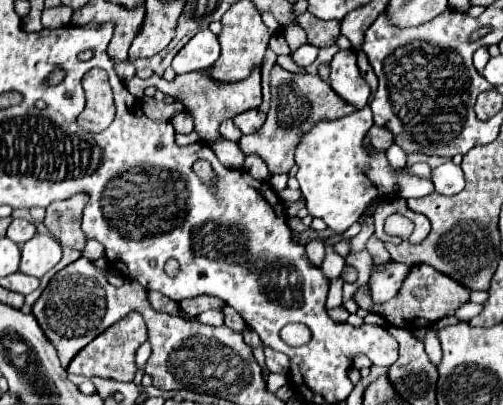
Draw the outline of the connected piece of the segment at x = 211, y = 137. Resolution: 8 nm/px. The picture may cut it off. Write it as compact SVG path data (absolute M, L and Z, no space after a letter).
M256 67L252 71L252 75L244 81L232 83L232 85L220 85L216 81L212 81L204 71L194 71L194 73L186 73L186 75L178 75L174 81L164 81L160 75L152 75L147 79L141 79L135 76L127 85L128 91L137 99L143 97L143 92L147 87L156 87L168 95L172 95L178 101L184 101L184 105L188 105L192 117L194 117L194 125L196 125L196 133L200 137L200 141L212 145L220 139L220 123L236 117L244 111L256 109L262 103L262 93L260 93L260 67Z

